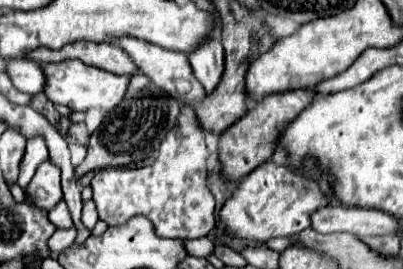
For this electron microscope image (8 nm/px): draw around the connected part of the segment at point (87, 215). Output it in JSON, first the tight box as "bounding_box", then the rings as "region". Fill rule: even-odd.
{"bounding_box":[82,200,98,230],"region":[[[86,200],[84,202],[84,208],[82,208],[82,224],[92,230],[94,224],[98,222],[98,212],[96,212],[96,204],[92,200]]]}

